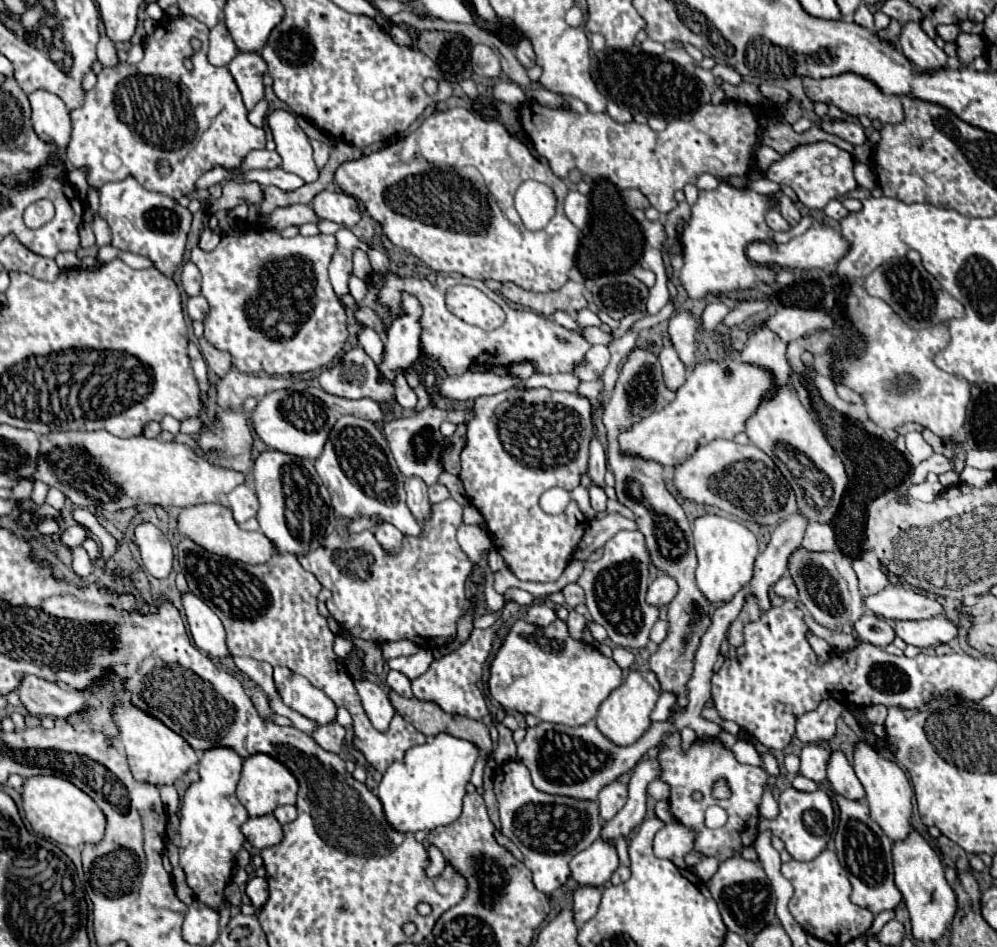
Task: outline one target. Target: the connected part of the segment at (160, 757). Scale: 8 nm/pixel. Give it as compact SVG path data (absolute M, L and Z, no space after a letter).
M117 704L111 712L119 728L121 744L125 746L127 762L137 780L151 784L175 784L191 764L199 762L197 752L185 742L185 738L167 728L159 718L143 712L133 704Z

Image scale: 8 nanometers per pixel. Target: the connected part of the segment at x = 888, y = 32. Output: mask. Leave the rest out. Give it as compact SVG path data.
M891 20L891 24L889 24L887 28L883 28L883 30L875 32L875 34L877 34L877 38L879 38L879 40L883 40L883 42L897 44L897 40L899 40L899 34L901 34L901 28L903 28L903 24L899 24L899 22Z

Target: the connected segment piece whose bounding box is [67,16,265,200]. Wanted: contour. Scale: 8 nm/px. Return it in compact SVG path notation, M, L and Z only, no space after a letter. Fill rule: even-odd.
M181 16L157 26L155 34L149 38L145 48L145 58L139 64L119 64L117 68L103 68L97 74L97 84L87 92L85 104L79 110L71 110L73 132L67 144L67 160L73 168L89 168L89 186L101 188L107 182L119 182L127 176L133 176L143 188L151 192L165 194L169 198L179 200L195 190L195 180L221 166L221 168L237 168L243 158L255 150L265 148L265 130L257 128L247 118L247 108L225 66L213 66L207 60L203 32L209 28L191 16ZM191 40L201 40L201 50L191 50ZM191 56L193 68L185 68L185 58ZM157 160L169 160L171 174L161 176L155 168Z

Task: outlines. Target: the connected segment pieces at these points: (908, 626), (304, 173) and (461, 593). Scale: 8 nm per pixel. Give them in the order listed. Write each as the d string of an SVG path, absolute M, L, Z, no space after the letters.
M941 616L923 622L915 620L895 622L895 632L901 640L905 640L905 644L913 644L917 648L929 648L955 640L959 634L959 626Z
M275 110L269 114L269 126L273 130L273 140L277 152L283 158L283 170L293 172L305 182L315 182L319 178L319 166L313 160L313 148L307 134L297 126L295 116L285 110Z
M447 498L439 504L431 504L429 516L421 522L421 534L419 536L405 536L401 542L399 552L385 552L383 546L377 542L371 530L363 530L359 534L351 532L347 526L339 526L333 534L329 534L321 546L309 554L299 556L299 564L315 574L315 578L333 592L331 600L327 602L329 614L339 622L341 628L345 628L355 638L365 638L375 644L391 642L391 640L405 640L409 638L419 648L435 650L439 646L451 644L457 636L457 620L461 618L467 594L465 594L465 582L473 570L473 562L467 558L467 554L459 548L455 532L463 518L463 508L453 500Z

